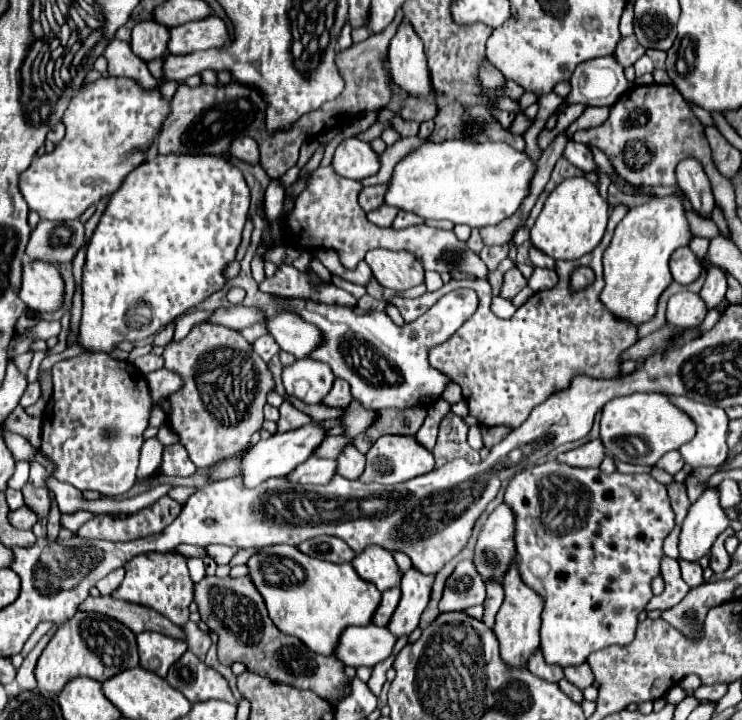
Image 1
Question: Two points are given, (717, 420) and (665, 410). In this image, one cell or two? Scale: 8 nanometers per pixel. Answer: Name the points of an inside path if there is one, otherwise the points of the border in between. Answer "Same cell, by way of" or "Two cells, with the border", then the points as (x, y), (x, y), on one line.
Two cells, with the border (667, 395), (680, 410), (683, 410), (694, 420), (697, 426), (694, 439), (683, 445), (679, 451)

